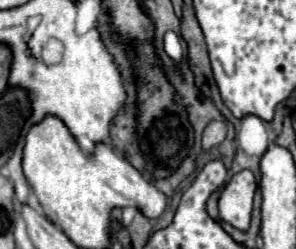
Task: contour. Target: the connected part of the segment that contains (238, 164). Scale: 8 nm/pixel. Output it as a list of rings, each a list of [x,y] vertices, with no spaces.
[[[242,149],[236,151],[236,157],[232,161],[232,167],[230,167],[230,173],[240,173],[244,169],[250,169],[254,175],[258,175],[258,157],[252,157],[248,153],[244,153]]]

